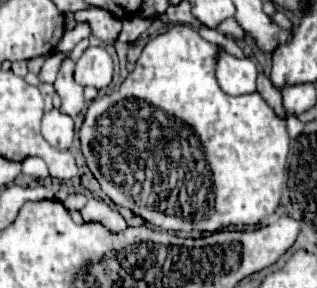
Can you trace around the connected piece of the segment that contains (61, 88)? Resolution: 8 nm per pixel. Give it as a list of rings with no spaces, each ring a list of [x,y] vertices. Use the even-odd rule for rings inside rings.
[[[67,56],[59,68],[59,74],[55,80],[55,92],[61,96],[61,112],[75,118],[85,108],[85,100],[83,100],[83,86],[79,86],[73,80],[73,68],[75,68],[75,62]]]

